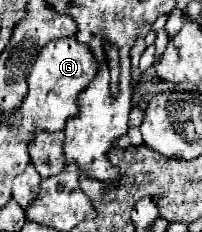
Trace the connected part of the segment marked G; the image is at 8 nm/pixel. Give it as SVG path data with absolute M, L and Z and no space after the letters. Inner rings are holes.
M56 39L48 43L36 57L36 63L28 77L30 93L24 99L22 107L16 111L16 115L30 117L36 131L50 131L50 133L64 131L66 121L80 111L78 105L80 91L84 91L84 87L92 83L98 69L100 65L96 63L92 49L76 43L76 39Z

